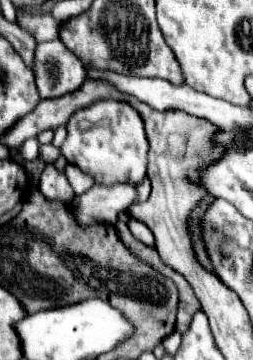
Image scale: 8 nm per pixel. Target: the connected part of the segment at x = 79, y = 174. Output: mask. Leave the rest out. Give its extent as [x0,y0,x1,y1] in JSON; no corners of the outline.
[64,163,94,195]

